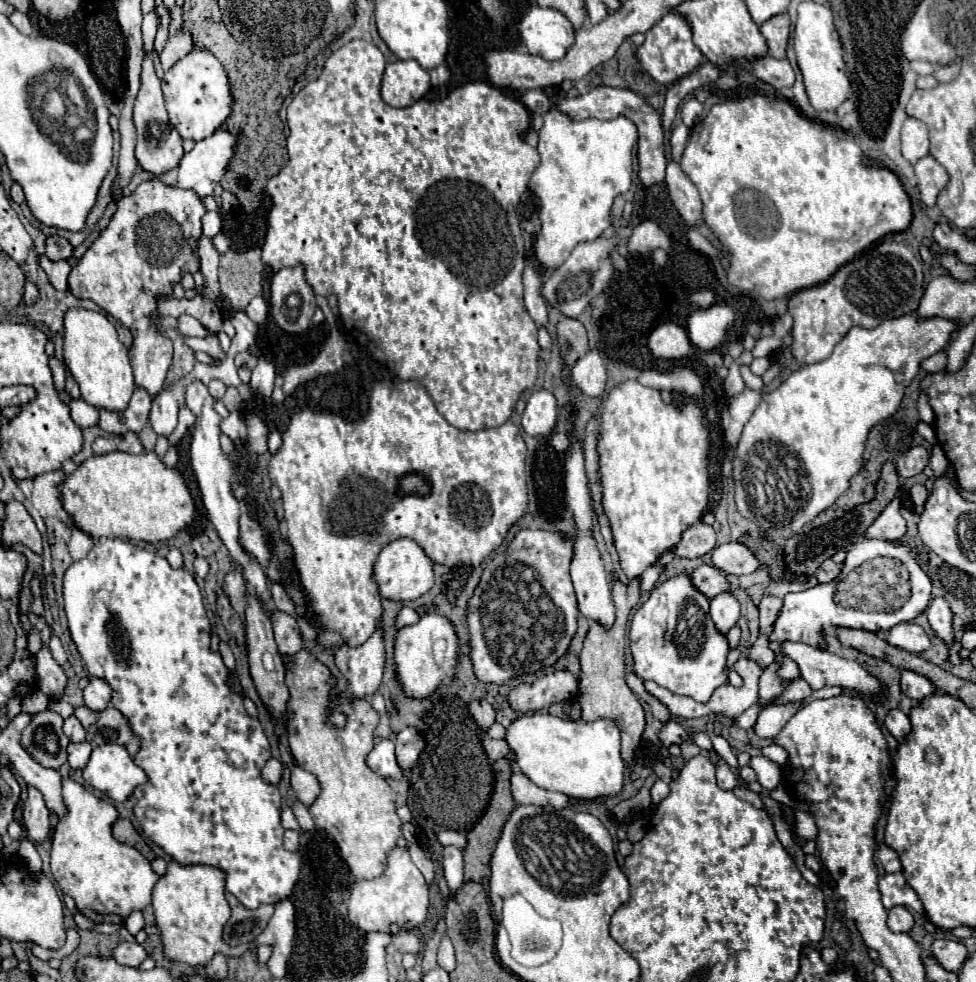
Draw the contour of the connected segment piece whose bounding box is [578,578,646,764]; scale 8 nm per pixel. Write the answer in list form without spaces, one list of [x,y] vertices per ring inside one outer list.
[[[632,578],[628,584],[620,580],[612,582],[612,598],[616,604],[616,622],[610,628],[604,628],[600,622],[594,622],[584,640],[580,654],[580,694],[578,702],[582,706],[582,720],[592,722],[596,718],[610,718],[620,726],[622,732],[622,758],[628,764],[634,764],[634,752],[638,748],[640,736],[644,732],[644,708],[638,696],[626,684],[626,664],[624,664],[624,638],[628,614],[640,598],[640,578]]]

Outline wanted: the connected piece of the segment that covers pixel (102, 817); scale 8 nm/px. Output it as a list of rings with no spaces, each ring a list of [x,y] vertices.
[[[70,778],[62,780],[62,798],[66,812],[52,836],[52,878],[64,894],[74,898],[80,914],[90,918],[94,924],[122,924],[132,910],[144,910],[150,904],[158,874],[136,848],[126,846],[112,836],[112,824],[118,820],[114,804],[98,798],[86,786]]]

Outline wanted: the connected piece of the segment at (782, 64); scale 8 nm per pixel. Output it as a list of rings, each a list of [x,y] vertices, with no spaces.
[[[772,56],[758,58],[756,62],[752,62],[752,72],[756,74],[756,78],[764,78],[764,82],[768,82],[776,92],[782,88],[790,88],[796,80],[790,62]]]

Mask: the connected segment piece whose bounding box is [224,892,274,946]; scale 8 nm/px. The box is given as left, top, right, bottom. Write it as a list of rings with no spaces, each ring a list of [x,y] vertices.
[[[228,892],[226,898],[230,902],[232,916],[224,928],[224,940],[230,946],[252,942],[268,926],[268,920],[274,914],[274,906],[266,904],[256,910],[250,910],[250,908],[244,908],[234,894]]]

